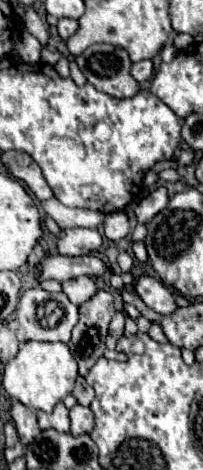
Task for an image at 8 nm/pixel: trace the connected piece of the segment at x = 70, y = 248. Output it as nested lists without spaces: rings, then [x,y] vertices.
[[[64,229],[58,237],[60,255],[88,255],[102,247],[102,237],[96,229]]]

